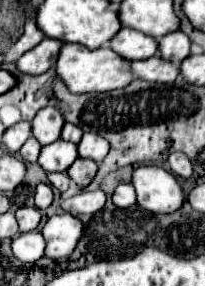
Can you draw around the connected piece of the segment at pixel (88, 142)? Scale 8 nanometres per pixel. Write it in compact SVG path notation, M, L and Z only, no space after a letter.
M84 134L80 144L78 144L80 158L90 158L96 164L102 164L102 160L108 154L108 150L110 150L108 140L104 140L102 136L96 136L96 134Z

